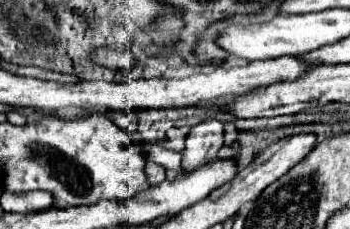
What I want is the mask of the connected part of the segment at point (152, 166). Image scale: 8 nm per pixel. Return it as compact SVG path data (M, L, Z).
M147 161L147 167L145 167L145 173L147 173L147 183L153 187L153 185L159 185L165 181L165 169L157 163L151 163Z

